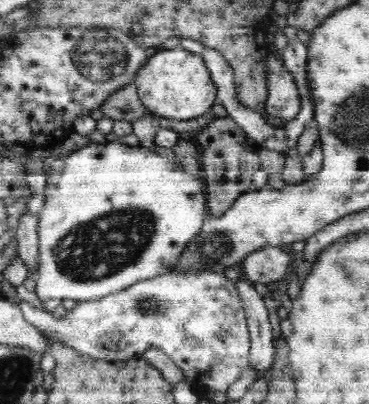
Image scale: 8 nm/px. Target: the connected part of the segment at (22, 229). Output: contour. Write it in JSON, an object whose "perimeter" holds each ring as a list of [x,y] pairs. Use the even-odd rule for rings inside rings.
{"perimeter":[[[28,210],[21,216],[17,228],[18,257],[28,268],[30,276],[37,270],[39,260],[39,237],[37,236],[38,216]]]}

